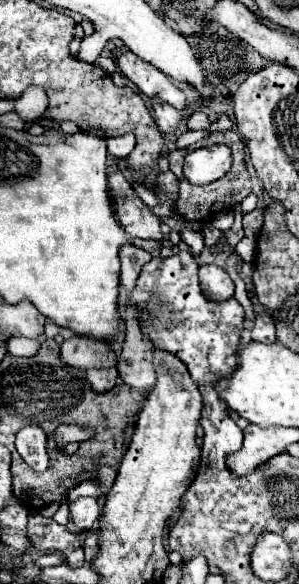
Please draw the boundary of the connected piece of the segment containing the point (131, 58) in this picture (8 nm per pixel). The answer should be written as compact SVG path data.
M114 50L114 58L116 58L120 72L130 82L134 82L142 94L146 94L148 98L160 96L164 102L172 104L176 110L186 108L184 92L164 72L160 72L152 64L140 60L130 50Z

